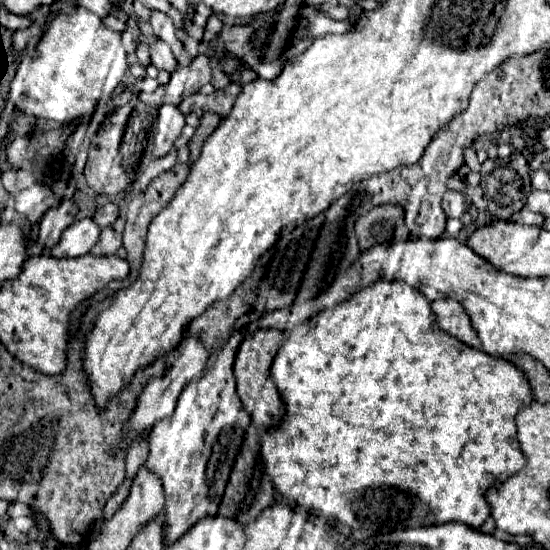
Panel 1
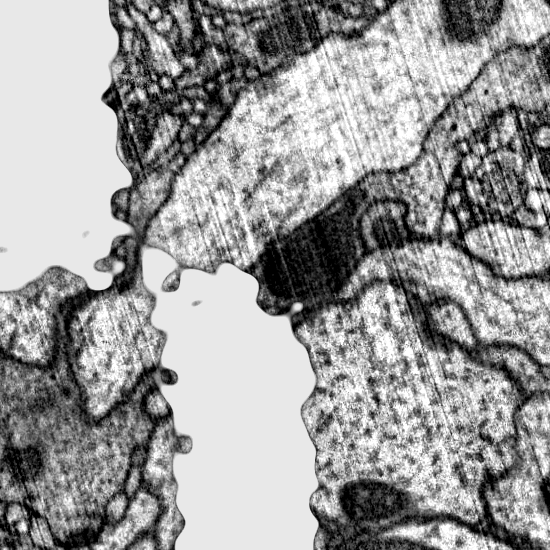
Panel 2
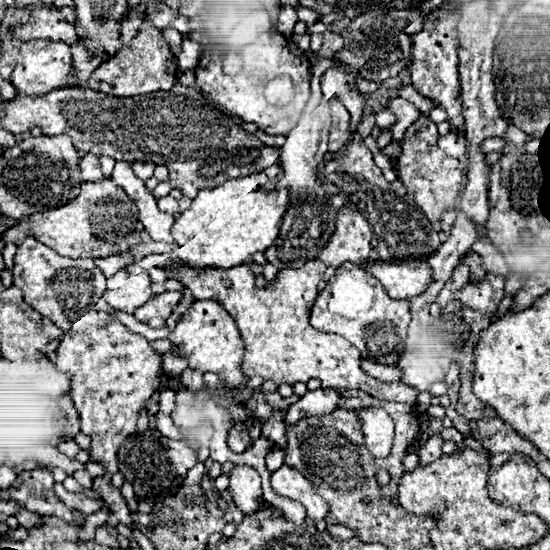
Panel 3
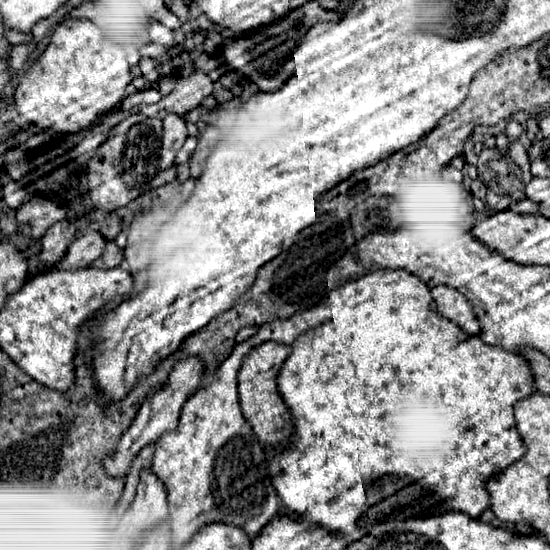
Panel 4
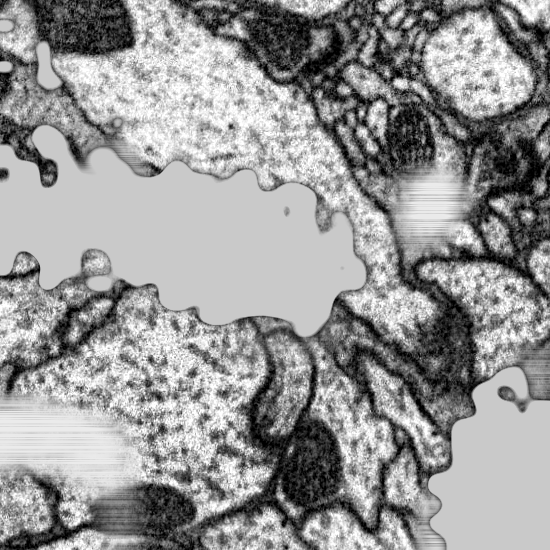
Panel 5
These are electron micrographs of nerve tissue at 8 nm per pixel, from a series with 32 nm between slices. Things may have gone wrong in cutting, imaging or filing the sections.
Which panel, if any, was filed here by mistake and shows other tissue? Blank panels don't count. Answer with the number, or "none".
3

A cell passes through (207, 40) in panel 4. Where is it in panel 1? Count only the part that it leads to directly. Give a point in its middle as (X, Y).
(213, 27)

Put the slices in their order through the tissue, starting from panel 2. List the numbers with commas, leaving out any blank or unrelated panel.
2, 1, 4, 5

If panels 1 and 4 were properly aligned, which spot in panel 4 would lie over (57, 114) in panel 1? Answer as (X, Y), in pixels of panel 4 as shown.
(60, 126)

